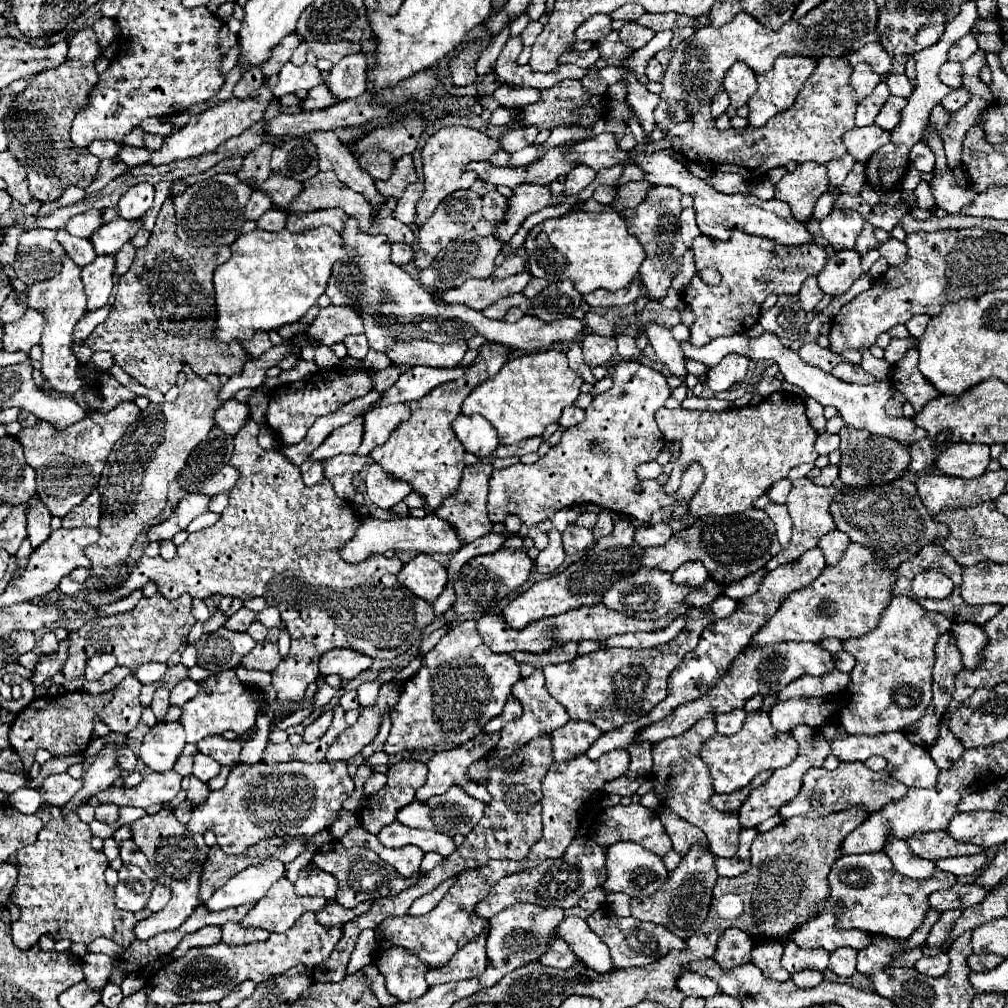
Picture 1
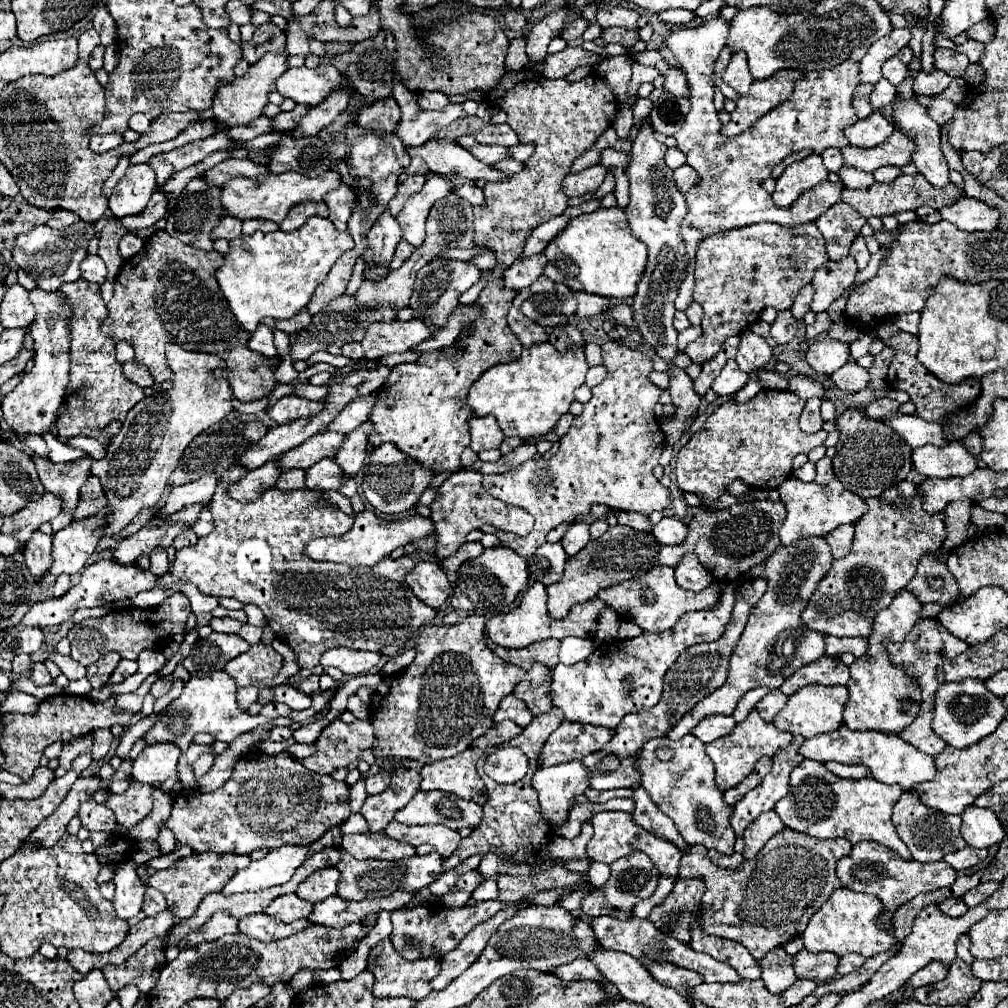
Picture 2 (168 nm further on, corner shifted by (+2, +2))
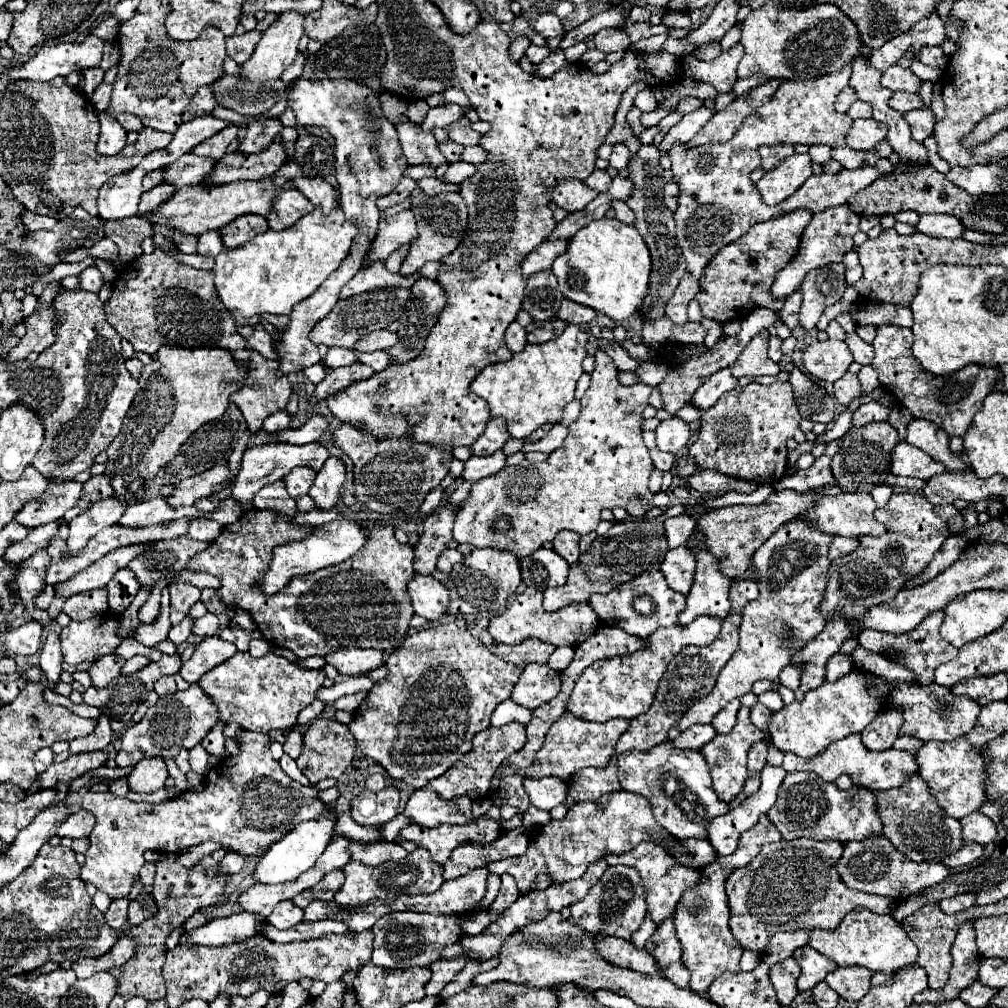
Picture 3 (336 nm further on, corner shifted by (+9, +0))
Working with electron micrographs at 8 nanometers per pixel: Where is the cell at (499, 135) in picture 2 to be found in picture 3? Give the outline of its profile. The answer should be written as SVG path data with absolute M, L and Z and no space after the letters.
M454 126L448 130L448 138L456 144L462 144L462 146L472 146L472 144L478 144L478 138L480 134L474 132L470 126Z

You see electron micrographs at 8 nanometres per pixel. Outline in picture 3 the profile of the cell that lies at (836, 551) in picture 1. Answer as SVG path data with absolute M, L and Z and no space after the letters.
M834 536L832 544L830 544L830 552L828 552L828 558L830 560L836 560L840 556L846 556L846 554L852 554L856 548L858 548L858 540L856 538L838 538Z

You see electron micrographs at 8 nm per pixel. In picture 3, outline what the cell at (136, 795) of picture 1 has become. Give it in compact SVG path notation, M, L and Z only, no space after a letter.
M240 732L240 734L236 734L234 742L238 744L240 752L238 752L236 756L228 756L228 758L220 760L220 762L206 774L206 786L204 786L202 792L184 792L184 794L180 794L178 798L160 802L158 806L154 806L154 804L150 804L150 802L130 802L128 798L120 798L120 796L114 796L114 794L110 794L110 792L100 794L100 792L90 792L90 790L88 790L88 792L84 794L84 804L82 804L82 808L88 810L88 812L92 812L92 814L96 816L96 826L94 826L94 830L92 830L92 834L90 834L90 848L88 848L88 852L86 852L86 862L84 862L84 866L80 868L80 878L82 878L82 882L94 884L98 890L106 892L112 900L116 900L116 898L126 898L126 896L130 894L130 888L134 886L134 882L140 878L138 872L140 872L140 868L144 866L144 852L146 852L146 850L154 850L154 852L162 852L162 854L166 854L166 852L168 852L168 854L176 854L176 852L182 852L182 850L186 850L186 848L190 848L190 846L202 844L202 842L206 842L206 840L214 840L214 842L220 842L220 844L226 846L226 848L232 848L234 852L238 852L238 854L242 854L242 856L250 856L250 854L260 854L260 852L264 852L268 846L272 846L276 840L280 840L284 834L288 834L298 822L304 822L304 820L310 820L310 818L318 818L318 816L322 814L322 810L328 810L328 806L322 804L322 802L316 798L318 790L316 790L314 786L302 786L302 784L294 782L292 778L288 778L288 776L280 770L280 764L270 756L270 746L266 744L266 736L268 736L268 734L262 734L262 732Z

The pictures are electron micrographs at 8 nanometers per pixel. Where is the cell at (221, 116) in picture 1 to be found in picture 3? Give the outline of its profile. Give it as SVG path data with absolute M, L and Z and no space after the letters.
M288 10L288 12L280 12L278 20L266 28L262 32L260 42L254 48L254 54L250 56L250 60L246 64L242 64L242 74L250 80L250 82L268 82L268 80L276 80L280 78L282 70L288 68L292 64L292 60L298 54L298 40L304 34L304 14L296 12L296 10Z

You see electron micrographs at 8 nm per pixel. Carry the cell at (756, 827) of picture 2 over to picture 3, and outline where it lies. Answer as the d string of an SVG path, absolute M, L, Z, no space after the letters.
M762 816L754 828L750 828L748 832L744 832L740 836L736 852L730 856L720 856L714 860L714 864L706 866L706 870L702 870L702 876L696 882L696 886L688 888L682 894L680 902L676 904L676 914L674 914L676 938L682 944L682 964L690 970L690 988L694 992L706 994L716 976L720 976L726 970L730 970L730 972L740 970L738 962L742 956L742 946L732 936L732 930L728 926L730 908L728 908L724 884L732 870L744 868L760 852L762 844L778 842L778 840L780 840L778 830L774 830L774 824L768 822L766 816Z

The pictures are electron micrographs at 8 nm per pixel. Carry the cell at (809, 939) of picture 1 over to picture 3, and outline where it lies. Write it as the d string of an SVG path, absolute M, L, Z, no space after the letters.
M852 910L850 914L846 914L838 930L812 930L810 946L834 960L838 966L864 966L874 972L896 972L910 962L916 962L918 958L916 944L908 938L902 926L892 916L870 914L870 910Z

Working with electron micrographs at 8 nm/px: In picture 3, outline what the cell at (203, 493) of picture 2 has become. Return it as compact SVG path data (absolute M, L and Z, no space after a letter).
M156 496L152 500L146 502L136 502L132 506L128 506L122 514L122 518L118 520L120 526L126 528L144 528L144 526L152 526L164 520L178 520L184 516L198 516L196 508L176 508L170 510L170 506L166 506L166 502L162 502L162 496Z

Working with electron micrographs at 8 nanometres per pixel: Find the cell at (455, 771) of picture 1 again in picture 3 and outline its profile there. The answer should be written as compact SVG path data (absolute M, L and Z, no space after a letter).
M506 724L500 728L490 726L482 730L482 738L476 738L476 746L470 750L470 754L466 754L466 758L460 760L460 766L450 768L446 774L442 774L442 778L436 778L434 782L430 782L430 786L446 800L462 796L462 794L468 794L472 800L480 800L488 794L490 780L500 768L500 764L510 754L522 750L524 744L526 744L526 728L522 724Z

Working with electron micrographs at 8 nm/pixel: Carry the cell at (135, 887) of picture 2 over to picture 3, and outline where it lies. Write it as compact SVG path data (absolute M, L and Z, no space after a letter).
M112 900L110 908L106 910L104 918L106 918L106 924L110 928L116 928L116 930L122 930L126 928L126 910L128 910L128 900Z

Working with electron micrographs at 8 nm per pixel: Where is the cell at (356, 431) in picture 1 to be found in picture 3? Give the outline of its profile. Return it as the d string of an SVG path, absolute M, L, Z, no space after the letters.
M270 442L270 444L250 446L244 450L242 466L240 466L240 472L238 472L234 488L232 488L232 498L242 506L242 510L250 510L248 506L250 506L252 498L262 486L282 480L296 466L306 466L306 468L312 468L314 472L318 472L326 460L328 460L328 450L318 442L302 444L302 446L294 446L294 444L286 444L286 442Z

